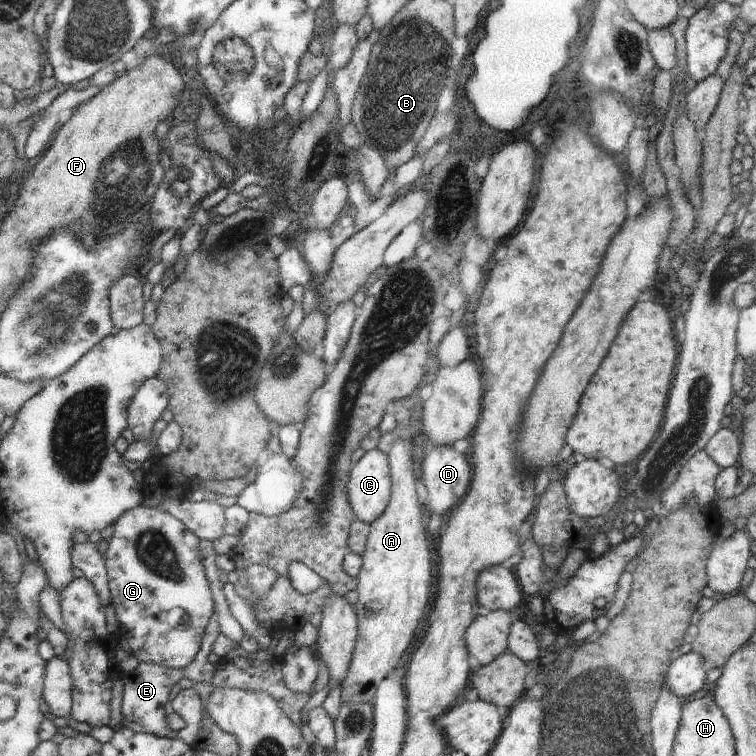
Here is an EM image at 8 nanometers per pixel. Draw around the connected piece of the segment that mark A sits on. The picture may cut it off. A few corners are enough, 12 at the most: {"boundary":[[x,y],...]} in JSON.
{"boundary":[[412,440],[357,576],[342,703],[370,703],[430,600],[428,516]]}

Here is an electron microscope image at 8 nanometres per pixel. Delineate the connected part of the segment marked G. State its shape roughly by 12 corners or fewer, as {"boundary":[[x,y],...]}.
{"boundary":[[170,513],[115,522],[105,567],[123,652],[181,669],[214,599]]}

